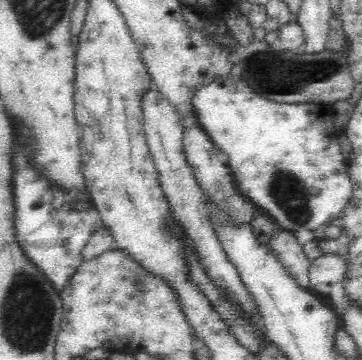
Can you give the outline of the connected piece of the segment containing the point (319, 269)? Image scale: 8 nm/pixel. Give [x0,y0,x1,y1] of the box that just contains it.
[307,254,346,295]

